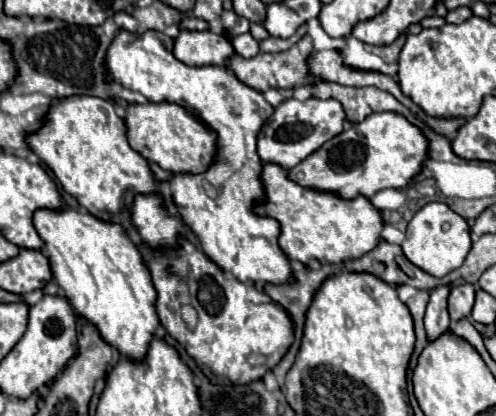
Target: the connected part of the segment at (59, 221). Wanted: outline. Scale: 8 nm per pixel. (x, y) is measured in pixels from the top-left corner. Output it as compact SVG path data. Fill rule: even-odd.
M73 208L33 212L33 224L45 242L45 254L51 262L51 272L63 296L79 316L89 320L101 338L121 356L141 362L159 326L155 312L157 290L151 282L149 268L121 224L99 220L89 212Z

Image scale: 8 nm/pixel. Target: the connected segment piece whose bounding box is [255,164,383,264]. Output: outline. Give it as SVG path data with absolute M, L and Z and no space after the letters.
M277 164L263 166L263 182L267 190L267 202L255 206L255 212L279 220L279 246L291 260L299 260L303 264L309 260L341 264L345 260L361 258L381 242L383 218L369 198L359 196L355 200L343 200L335 194L301 188L287 178L287 168Z

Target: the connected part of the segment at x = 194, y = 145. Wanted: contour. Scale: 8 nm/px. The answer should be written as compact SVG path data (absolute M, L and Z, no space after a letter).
M169 102L127 104L125 128L127 128L127 140L135 152L139 152L145 160L155 162L163 170L169 170L173 174L205 172L211 166L217 152L215 134L201 120L197 120L177 104Z

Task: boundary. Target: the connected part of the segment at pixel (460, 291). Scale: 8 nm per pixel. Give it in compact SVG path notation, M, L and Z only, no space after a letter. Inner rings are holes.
M459 282L455 286L451 286L451 294L449 294L449 316L453 322L457 322L459 318L467 318L471 314L475 302L475 286L469 282Z

